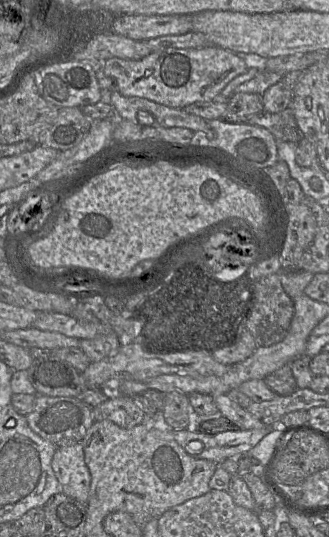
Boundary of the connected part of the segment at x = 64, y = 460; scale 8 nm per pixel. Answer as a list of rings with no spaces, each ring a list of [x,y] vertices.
[[[81,443],[57,447],[51,466],[56,478],[62,485],[62,492],[87,504],[91,474],[85,463]]]

